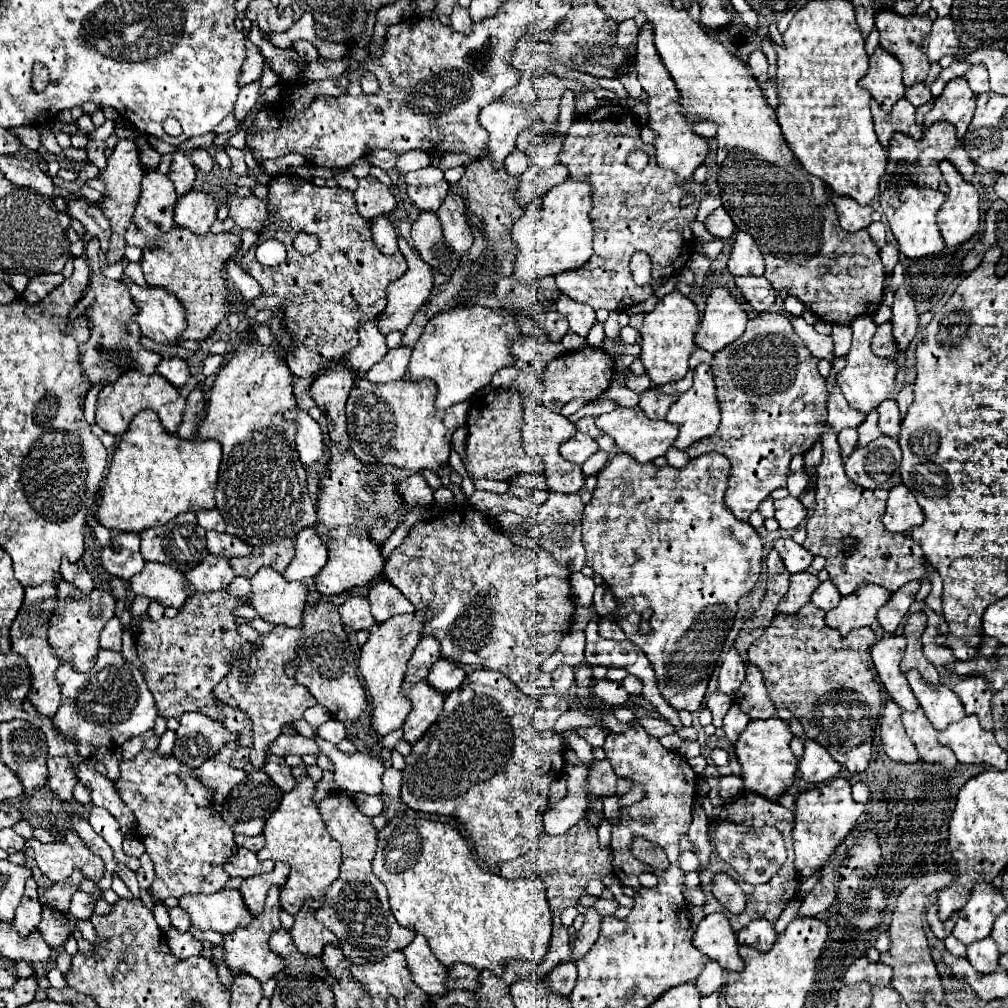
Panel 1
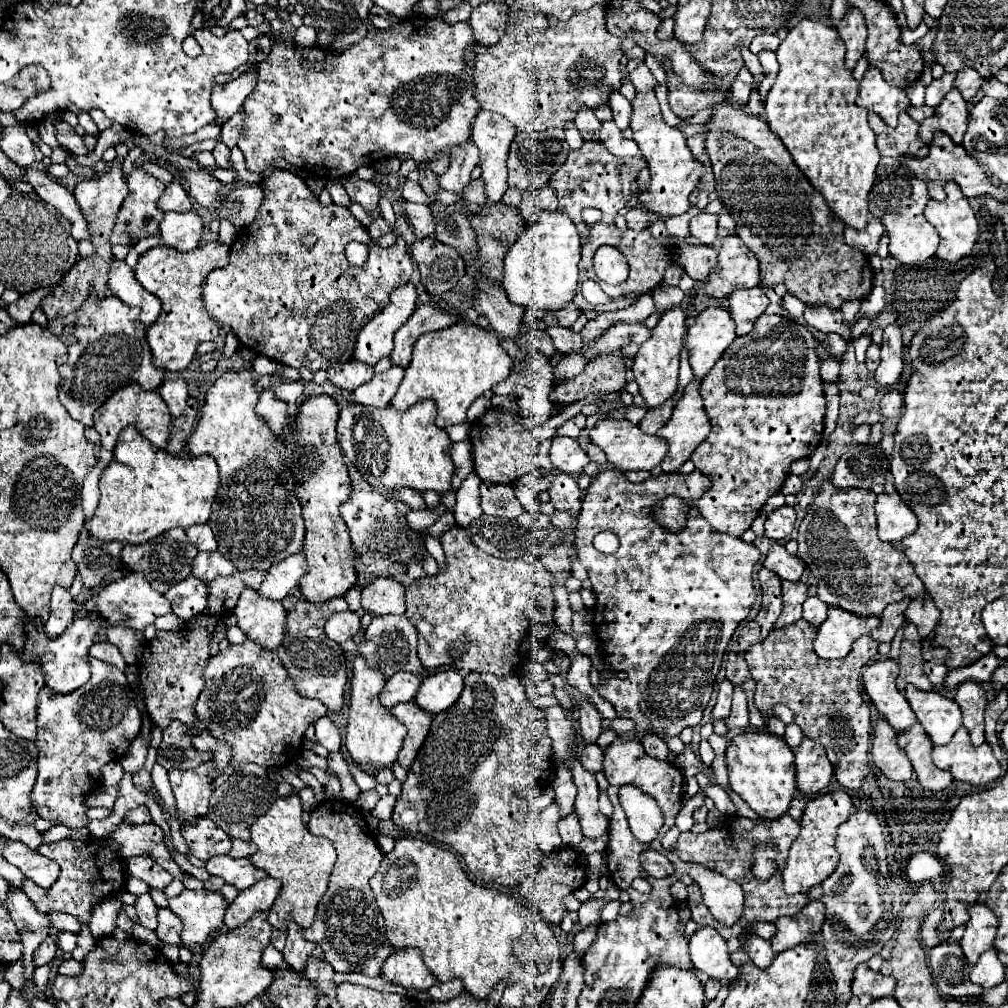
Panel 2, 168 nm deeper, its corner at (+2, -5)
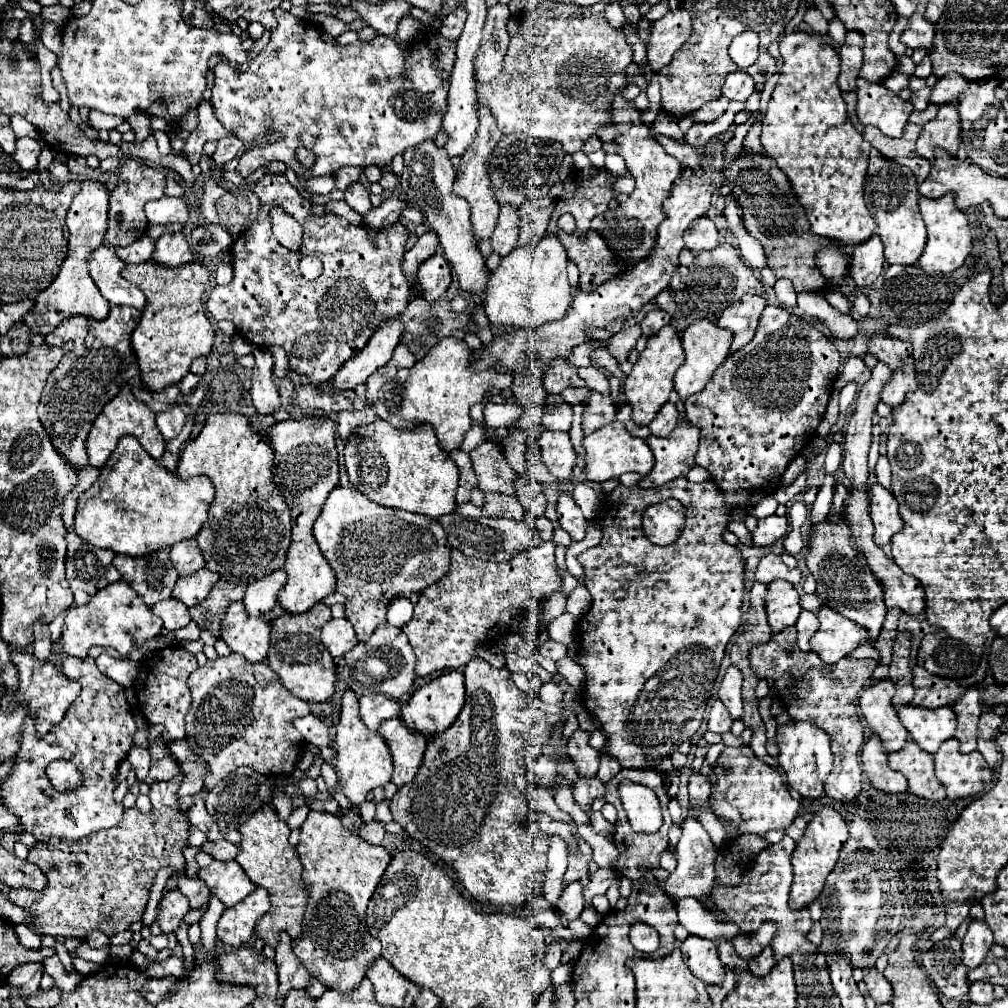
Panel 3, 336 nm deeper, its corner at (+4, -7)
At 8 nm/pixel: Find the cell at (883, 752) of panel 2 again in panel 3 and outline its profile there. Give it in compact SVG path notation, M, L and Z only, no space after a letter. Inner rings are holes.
M872 735L862 749L862 765L868 773L872 785L884 793L902 793L906 791L906 777L888 767L888 755L878 743L878 735Z

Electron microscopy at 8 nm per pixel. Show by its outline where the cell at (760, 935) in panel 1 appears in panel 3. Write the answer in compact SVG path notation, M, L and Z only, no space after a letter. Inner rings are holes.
M766 947L760 955L756 955L754 959L748 959L748 969L756 975L756 977L764 977L770 973L770 969L774 967L776 959L774 959L774 951L770 947Z

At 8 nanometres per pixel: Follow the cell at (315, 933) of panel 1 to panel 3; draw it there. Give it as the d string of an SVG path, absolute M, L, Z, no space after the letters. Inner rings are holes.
M286 931L280 933L280 941L276 945L276 965L278 965L278 977L280 977L280 987L278 987L278 997L286 997L290 989L300 989L306 987L306 981L298 977L298 971L302 971L302 961L294 955L292 951L292 939Z

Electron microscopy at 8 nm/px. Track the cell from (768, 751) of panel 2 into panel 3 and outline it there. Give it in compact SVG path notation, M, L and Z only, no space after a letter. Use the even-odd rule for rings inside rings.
M742 745L742 747L726 747L718 761L716 761L716 769L714 769L714 775L716 775L716 783L712 785L712 797L710 797L710 807L714 811L714 815L718 819L728 819L732 823L738 825L738 831L736 833L726 833L726 837L732 841L739 837L738 834L744 834L746 831L750 833L766 833L768 829L788 829L790 823L796 819L798 815L798 807L800 807L800 801L794 799L790 795L790 789L788 785L784 783L784 777L782 773L776 769L776 767L770 767L768 763L760 761L754 751L750 749L750 745Z

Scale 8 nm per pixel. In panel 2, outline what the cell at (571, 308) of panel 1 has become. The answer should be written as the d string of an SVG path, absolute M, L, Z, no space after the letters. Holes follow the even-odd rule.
M558 325L558 327L548 327L546 331L552 337L552 343L554 343L556 351L560 353L560 357L568 357L568 355L572 355L572 353L582 349L580 335L574 335L570 329Z

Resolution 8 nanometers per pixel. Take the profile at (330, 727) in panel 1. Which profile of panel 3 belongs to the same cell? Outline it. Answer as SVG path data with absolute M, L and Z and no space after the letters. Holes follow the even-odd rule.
M312 713L306 715L306 717L296 719L294 725L296 725L296 729L302 733L302 737L304 737L308 743L314 743L318 749L326 749L326 747L332 745L328 727L326 727L318 717L314 717Z

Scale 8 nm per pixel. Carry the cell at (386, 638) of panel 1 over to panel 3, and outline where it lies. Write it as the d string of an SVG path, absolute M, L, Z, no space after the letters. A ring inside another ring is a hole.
M346 689L342 697L342 713L340 713L340 723L336 727L336 773L342 779L344 793L350 799L352 807L358 807L360 803L366 801L368 791L372 791L378 785L386 785L390 781L390 771L392 771L392 759L390 759L390 747L386 747L384 739L376 733L370 731L358 711L358 697L354 695L352 689Z

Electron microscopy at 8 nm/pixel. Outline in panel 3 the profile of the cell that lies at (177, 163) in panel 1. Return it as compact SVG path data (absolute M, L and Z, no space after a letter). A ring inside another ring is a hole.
M162 197L156 201L146 203L146 217L148 223L168 225L168 223L180 223L184 225L188 221L188 207L184 197Z

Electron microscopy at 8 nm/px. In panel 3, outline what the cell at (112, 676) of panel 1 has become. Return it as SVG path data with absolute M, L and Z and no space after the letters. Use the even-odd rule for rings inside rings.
M66 657L62 661L62 671L82 685L80 695L74 699L64 719L40 739L34 731L34 717L26 719L22 725L22 747L16 753L10 779L6 779L2 785L4 805L20 817L22 829L32 833L36 841L50 841L52 837L60 841L82 839L88 833L114 827L124 813L122 803L116 803L112 797L116 787L112 775L116 773L120 761L124 761L134 747L132 735L136 733L136 723L128 709L124 689L106 677L96 667L92 657ZM56 759L70 761L78 767L82 773L80 787L64 793L52 787L44 771L48 763Z

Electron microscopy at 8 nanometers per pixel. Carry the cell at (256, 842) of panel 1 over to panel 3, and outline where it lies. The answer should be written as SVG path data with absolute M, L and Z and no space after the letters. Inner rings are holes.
M220 839L220 841L216 841L214 845L208 847L208 853L210 853L214 859L222 859L222 861L236 859L238 851L240 851L240 845L230 843L230 841L226 841L226 839Z

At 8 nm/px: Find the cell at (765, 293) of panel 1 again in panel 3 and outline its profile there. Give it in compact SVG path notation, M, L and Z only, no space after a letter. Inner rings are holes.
M744 295L738 303L732 303L730 307L726 307L722 317L718 319L718 325L734 333L730 353L738 351L754 337L754 331L758 327L758 319L764 307L766 307L766 301L762 295Z

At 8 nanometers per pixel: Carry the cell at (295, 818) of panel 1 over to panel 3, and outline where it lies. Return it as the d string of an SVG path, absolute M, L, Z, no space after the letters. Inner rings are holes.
M266 805L260 811L256 811L246 823L242 823L238 831L242 833L242 843L240 843L242 851L238 853L236 861L256 885L268 889L272 903L268 917L262 917L256 923L256 935L264 939L264 943L270 947L276 947L280 931L288 931L292 939L298 939L298 935L302 933L302 917L310 893L302 881L304 867L302 861L298 859L298 851L288 841L290 837L288 823L278 817L272 805Z

